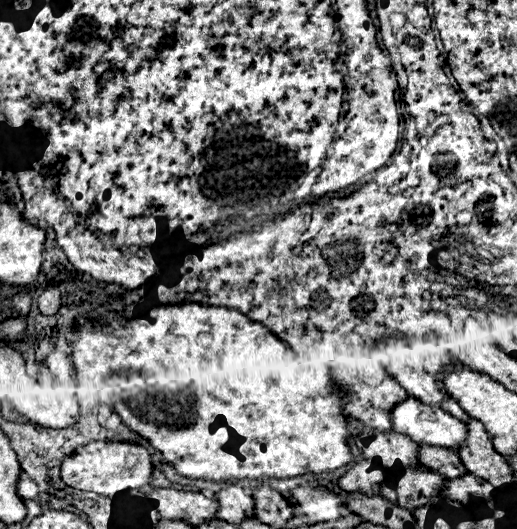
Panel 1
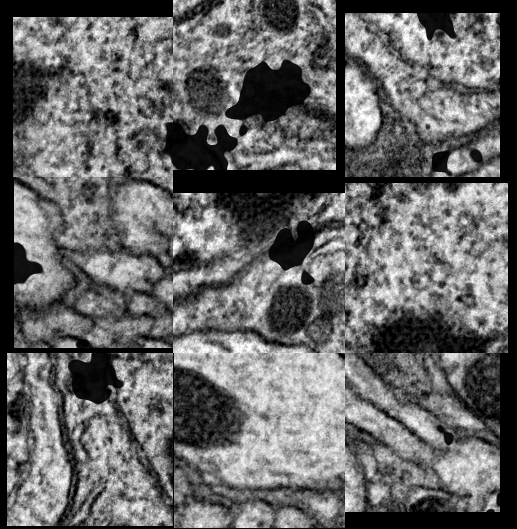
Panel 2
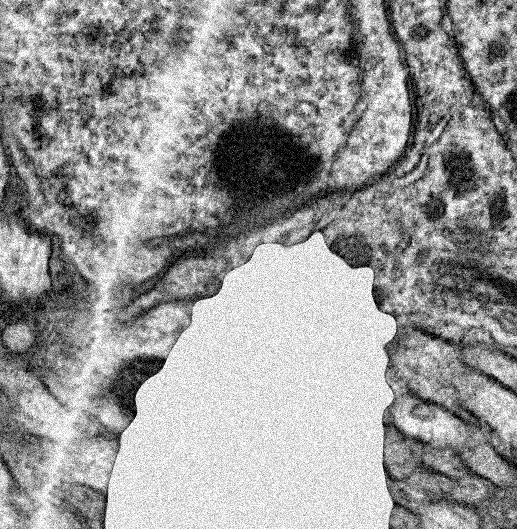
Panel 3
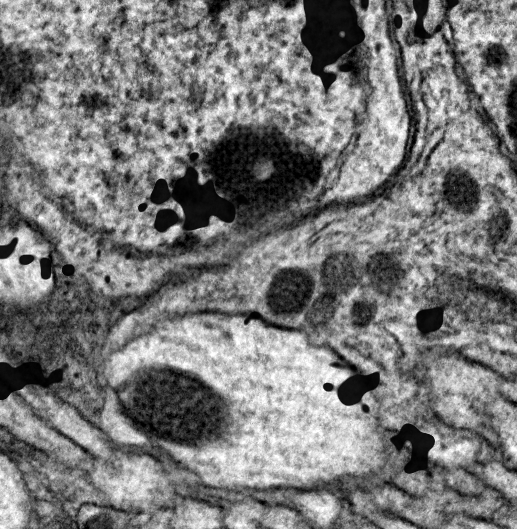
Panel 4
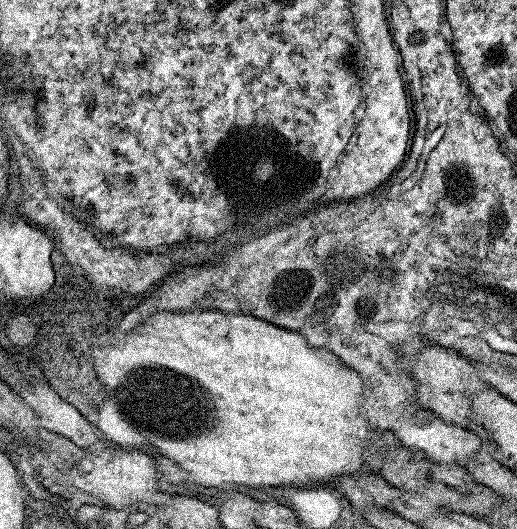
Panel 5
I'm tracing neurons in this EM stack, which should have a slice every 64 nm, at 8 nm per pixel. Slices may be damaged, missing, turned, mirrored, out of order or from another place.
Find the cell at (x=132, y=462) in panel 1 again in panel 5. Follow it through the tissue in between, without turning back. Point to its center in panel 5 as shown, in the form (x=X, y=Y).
(x=118, y=477)

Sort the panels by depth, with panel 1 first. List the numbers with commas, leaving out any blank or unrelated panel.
1, 3, 5, 4, 2

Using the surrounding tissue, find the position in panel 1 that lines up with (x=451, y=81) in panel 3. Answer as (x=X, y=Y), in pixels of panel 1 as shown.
(x=440, y=89)

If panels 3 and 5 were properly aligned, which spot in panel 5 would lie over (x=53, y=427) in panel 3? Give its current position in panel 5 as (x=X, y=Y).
(x=50, y=418)

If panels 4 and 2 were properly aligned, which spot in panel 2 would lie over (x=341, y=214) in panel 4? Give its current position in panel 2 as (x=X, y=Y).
(x=341, y=231)

